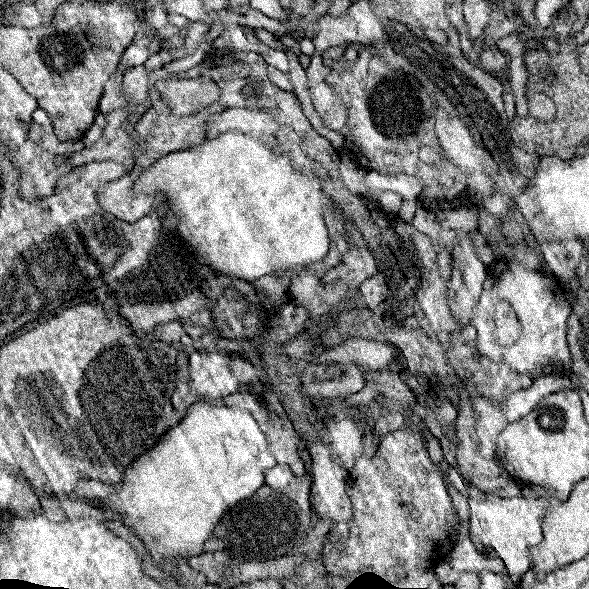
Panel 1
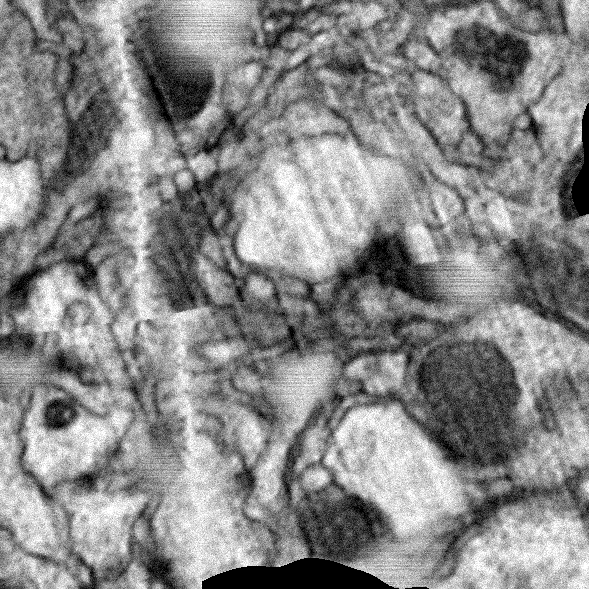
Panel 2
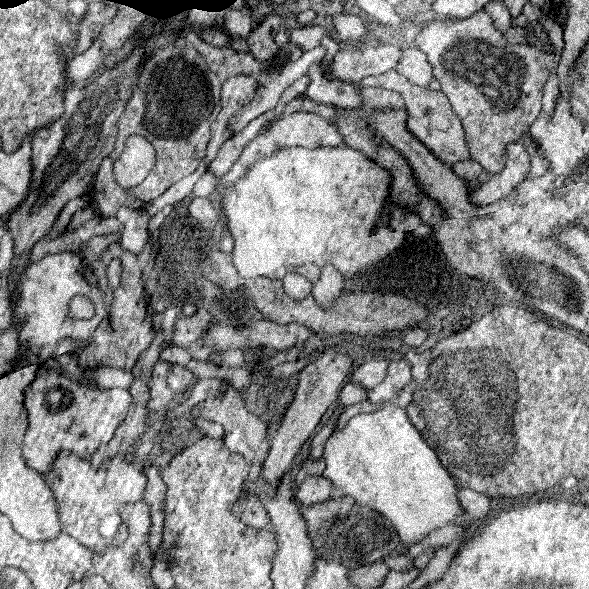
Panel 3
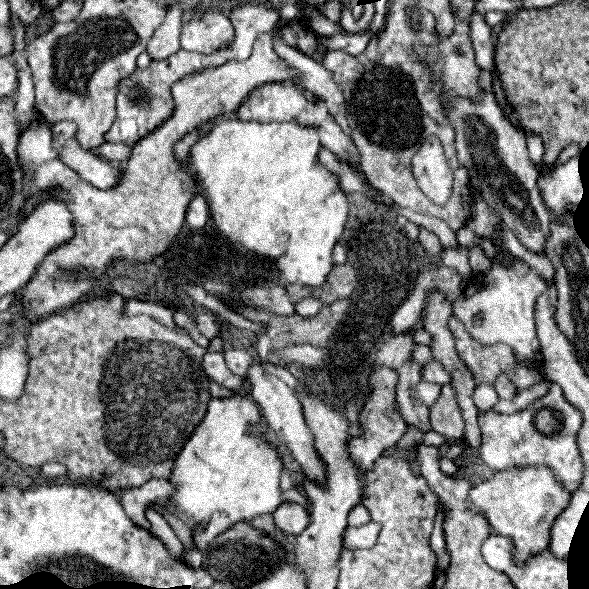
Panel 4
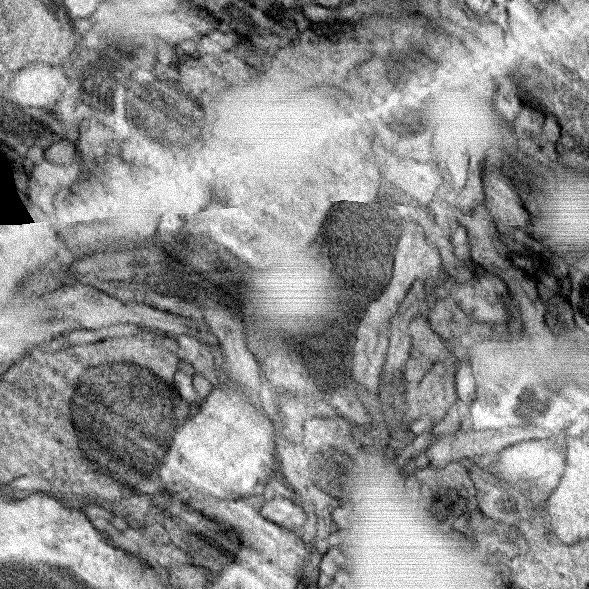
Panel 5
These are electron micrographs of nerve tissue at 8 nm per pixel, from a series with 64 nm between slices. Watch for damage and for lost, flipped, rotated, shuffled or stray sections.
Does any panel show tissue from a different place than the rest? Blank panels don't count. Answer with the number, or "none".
none

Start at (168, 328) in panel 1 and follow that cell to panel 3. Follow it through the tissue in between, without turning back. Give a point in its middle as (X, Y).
(415, 336)

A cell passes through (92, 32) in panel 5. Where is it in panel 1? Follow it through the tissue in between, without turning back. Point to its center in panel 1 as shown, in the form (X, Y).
(21, 14)

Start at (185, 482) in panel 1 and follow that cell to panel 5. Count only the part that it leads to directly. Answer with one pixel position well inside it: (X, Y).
(223, 451)

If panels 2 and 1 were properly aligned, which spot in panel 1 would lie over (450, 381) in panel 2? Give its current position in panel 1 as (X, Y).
(147, 383)

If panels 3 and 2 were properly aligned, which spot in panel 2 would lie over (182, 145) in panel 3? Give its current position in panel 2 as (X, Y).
(182, 130)

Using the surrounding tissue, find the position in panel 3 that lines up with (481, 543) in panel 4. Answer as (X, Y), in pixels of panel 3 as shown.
(120, 520)

